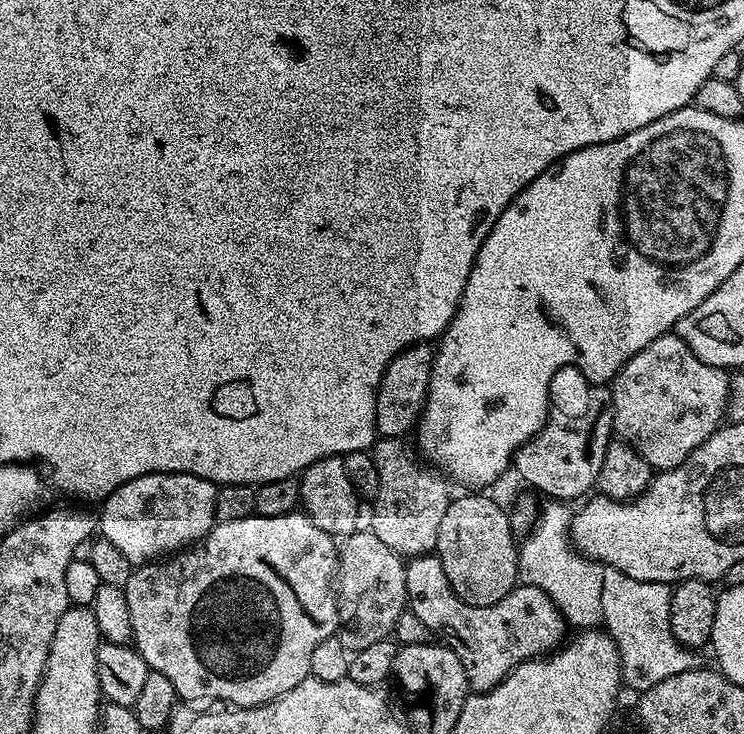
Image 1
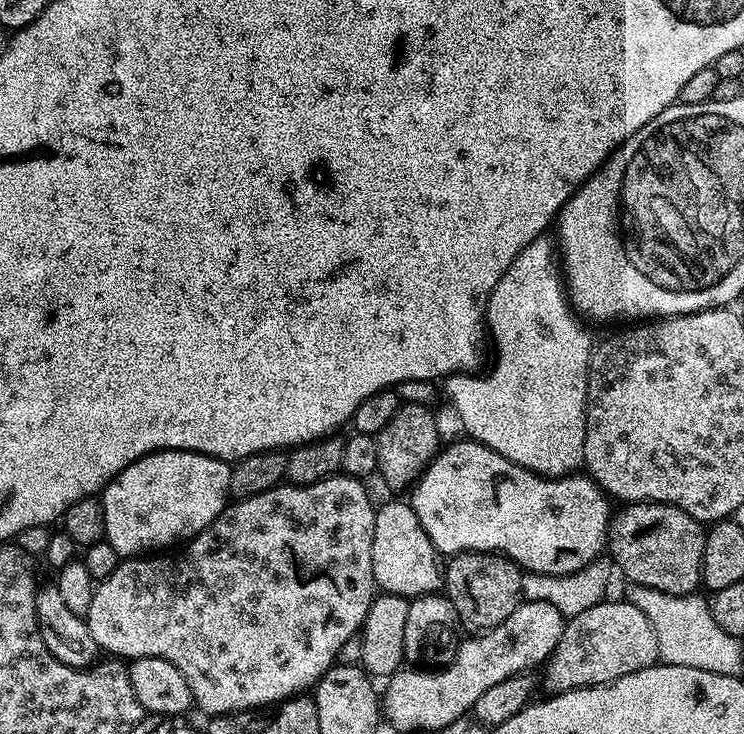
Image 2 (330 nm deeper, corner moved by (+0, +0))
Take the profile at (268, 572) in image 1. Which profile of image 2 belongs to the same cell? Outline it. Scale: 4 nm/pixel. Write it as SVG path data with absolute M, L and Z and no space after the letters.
M337 474L322 482L313 484L283 483L278 488L271 488L257 496L245 500L236 500L210 522L206 530L202 530L183 545L184 552L177 556L172 554L152 554L147 558L124 558L120 565L106 579L96 584L96 593L90 602L90 610L86 617L90 634L94 636L97 646L105 653L113 652L113 657L128 656L137 660L143 656L150 658L166 658L170 666L178 666L182 670L182 678L186 678L186 686L190 688L193 705L208 712L209 717L225 716L231 712L263 710L282 700L291 700L315 689L316 683L322 679L328 669L337 663L336 655L346 640L357 635L363 629L364 619L370 610L374 593L377 591L376 579L372 573L372 547L374 546L374 518L376 508L366 498L366 490L361 481L354 476Z

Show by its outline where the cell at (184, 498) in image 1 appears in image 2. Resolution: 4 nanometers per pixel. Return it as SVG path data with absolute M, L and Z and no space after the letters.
M167 448L165 452L151 452L149 456L142 457L138 462L134 462L130 466L126 466L126 470L122 470L115 476L112 481L104 488L102 493L102 503L104 506L104 517L106 518L106 530L104 531L104 540L110 546L116 548L116 553L122 558L140 558L145 554L155 553L157 550L168 550L175 540L179 542L187 542L196 536L202 530L206 530L210 526L210 522L214 522L214 518L218 518L218 514L222 514L222 510L228 507L230 503L230 474L232 473L232 464L227 460L219 460L213 456L204 456L201 452L180 452L177 448Z

